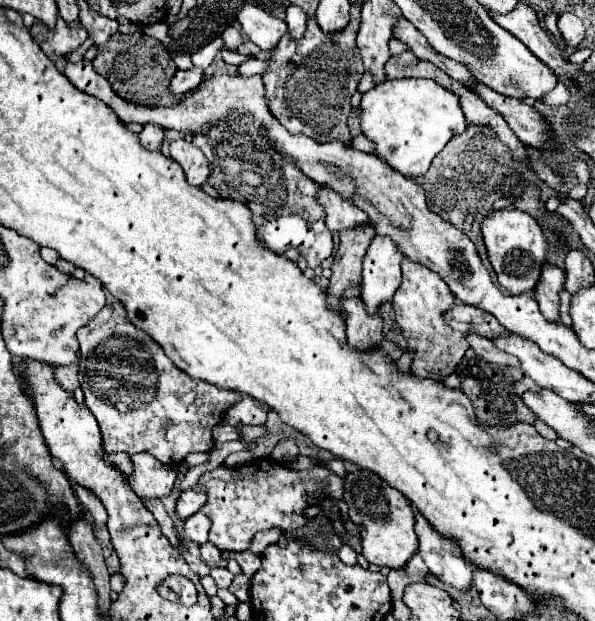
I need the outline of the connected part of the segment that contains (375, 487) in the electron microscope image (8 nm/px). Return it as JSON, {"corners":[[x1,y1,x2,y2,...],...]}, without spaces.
{"corners":[[368,470,348,472,344,476,344,502,348,504,350,520,362,530,362,554,370,564,404,568,418,550,414,532,414,510,402,492,390,488,378,474]]}

